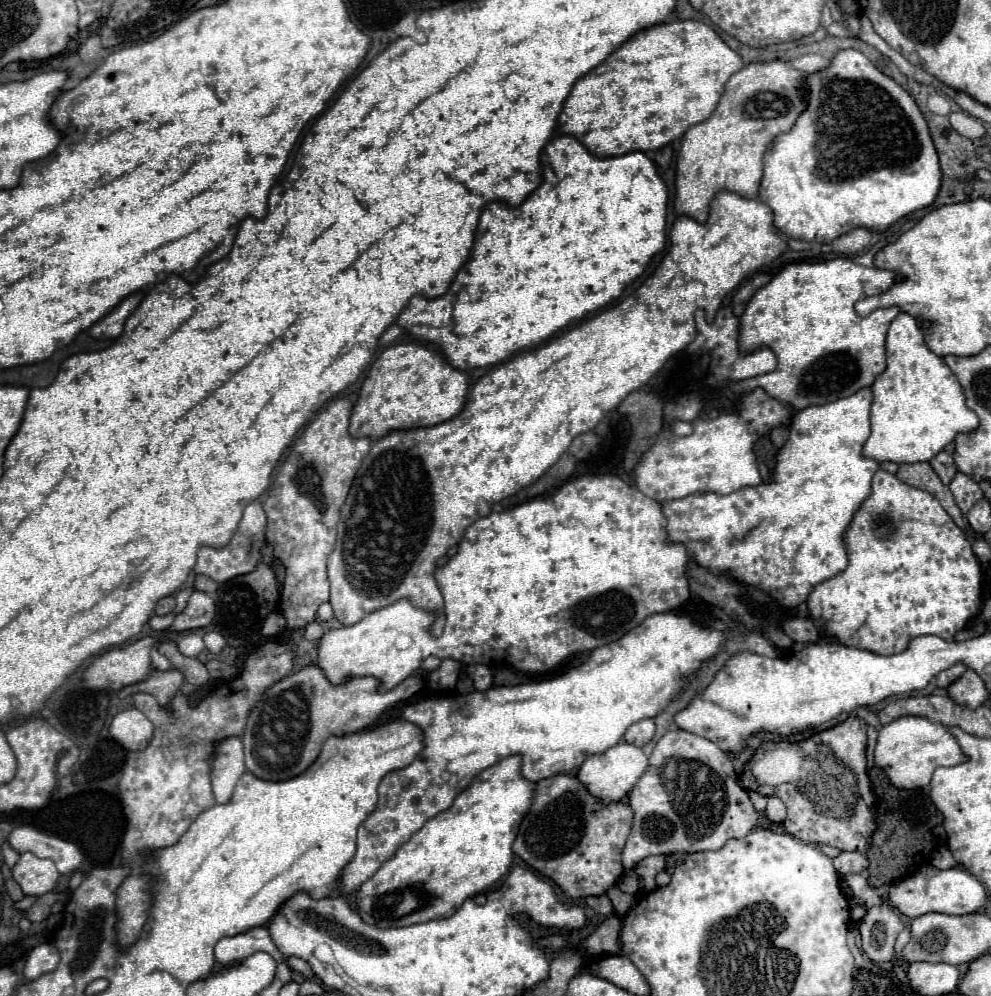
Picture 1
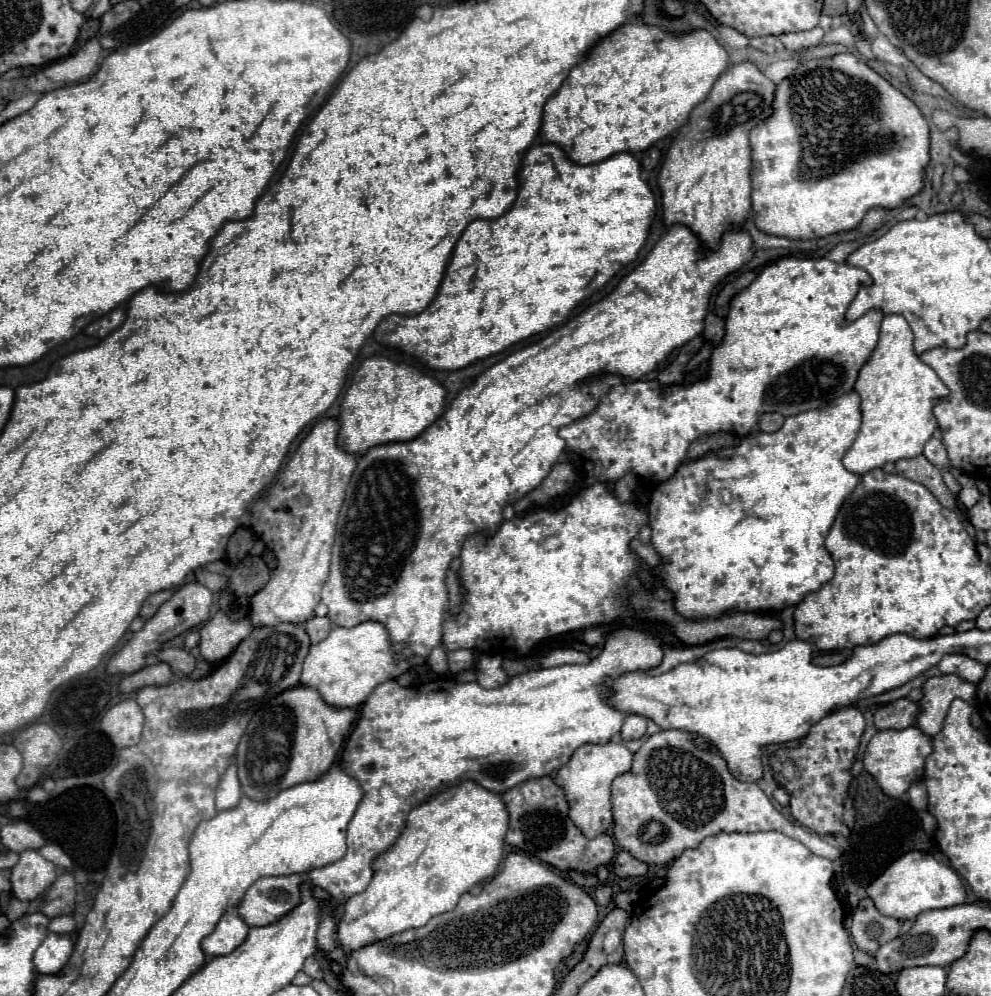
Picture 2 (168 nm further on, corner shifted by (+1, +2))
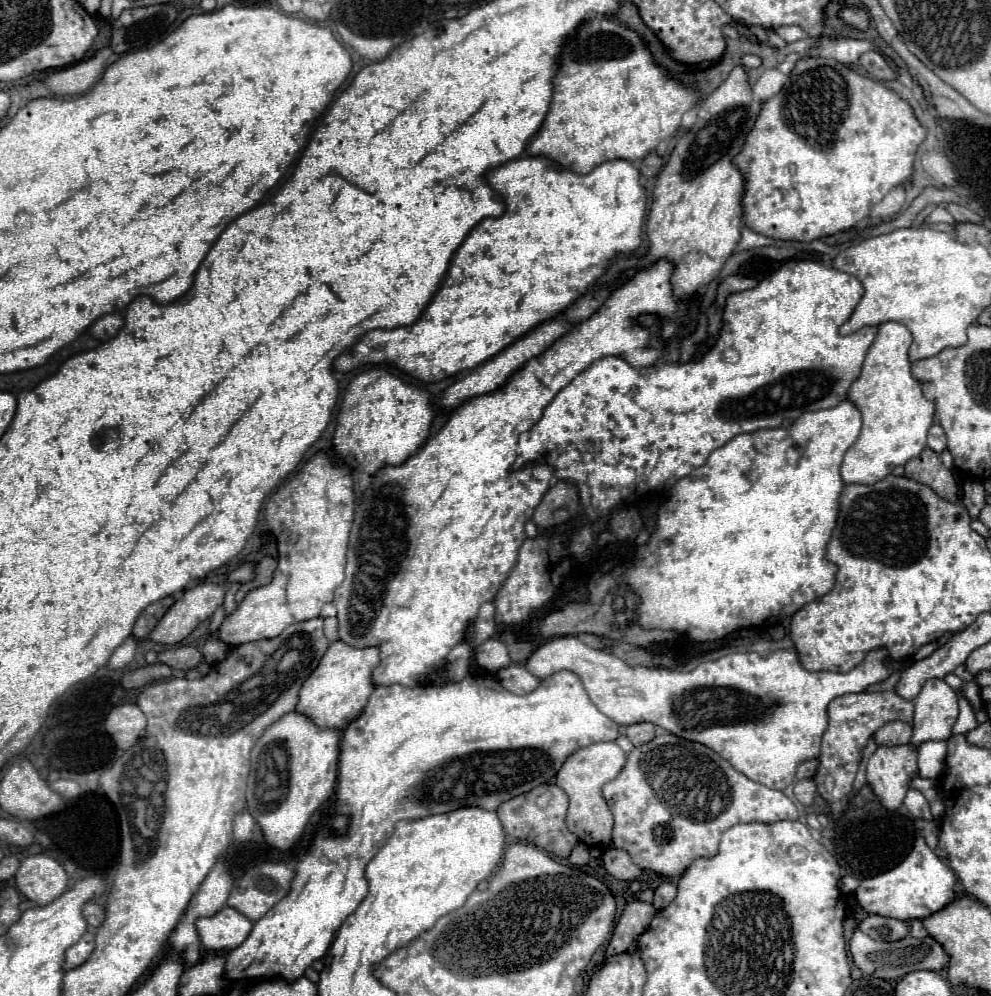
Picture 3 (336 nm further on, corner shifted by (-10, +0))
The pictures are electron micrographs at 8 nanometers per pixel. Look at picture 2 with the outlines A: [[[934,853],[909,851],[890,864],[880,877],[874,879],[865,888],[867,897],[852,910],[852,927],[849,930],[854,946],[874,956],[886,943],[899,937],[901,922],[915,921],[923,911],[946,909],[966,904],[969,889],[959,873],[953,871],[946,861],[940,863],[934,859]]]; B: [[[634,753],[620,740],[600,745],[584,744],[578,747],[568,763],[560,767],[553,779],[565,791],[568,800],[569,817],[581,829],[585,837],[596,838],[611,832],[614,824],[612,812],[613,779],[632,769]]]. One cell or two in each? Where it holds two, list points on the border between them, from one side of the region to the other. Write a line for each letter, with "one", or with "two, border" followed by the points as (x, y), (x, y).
A: two, border (868, 898), (882, 914), (893, 916), (900, 922)
B: one

